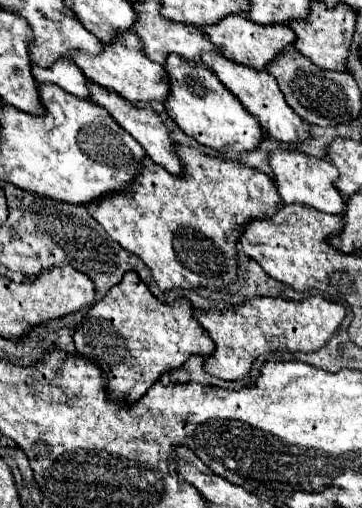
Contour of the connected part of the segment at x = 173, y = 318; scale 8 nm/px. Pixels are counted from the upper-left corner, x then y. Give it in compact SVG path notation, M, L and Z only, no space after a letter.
M128 271L104 299L96 301L82 323L76 327L74 345L78 355L86 355L108 377L108 393L112 399L140 399L162 371L182 367L194 353L214 353L214 341L192 313L186 297L172 303L158 301L146 283L134 271Z

